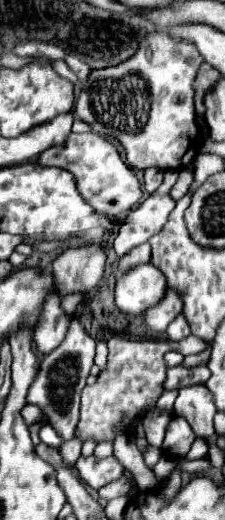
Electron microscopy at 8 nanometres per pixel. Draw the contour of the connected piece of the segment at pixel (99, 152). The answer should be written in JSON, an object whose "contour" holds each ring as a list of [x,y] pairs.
{"contour":[[[71,134],[65,144],[45,150],[37,162],[41,166],[59,166],[63,170],[69,170],[75,176],[77,188],[83,198],[95,210],[107,216],[117,216],[131,210],[143,196],[135,172],[121,160],[115,144],[99,134]]]}

